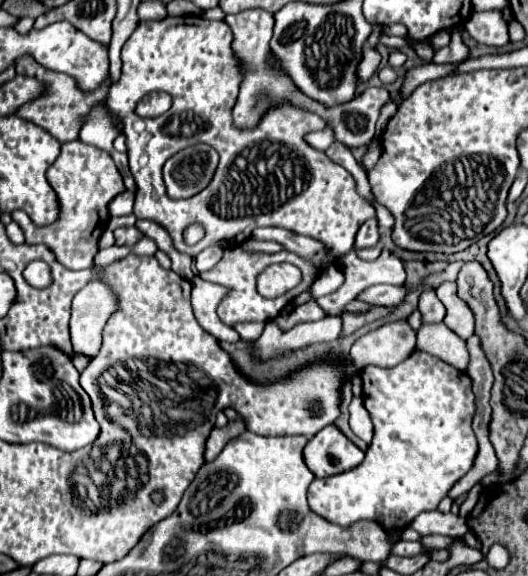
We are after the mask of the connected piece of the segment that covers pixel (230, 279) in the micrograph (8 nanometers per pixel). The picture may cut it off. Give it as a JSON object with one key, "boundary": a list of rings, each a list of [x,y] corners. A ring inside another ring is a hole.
{"boundary":[[[234,246],[234,248],[226,248],[222,260],[220,260],[212,270],[202,272],[200,276],[202,276],[204,280],[216,282],[216,284],[220,282],[222,286],[230,288],[230,294],[228,294],[228,296],[222,300],[222,304],[218,306],[218,316],[220,316],[220,320],[222,320],[224,324],[234,326],[234,324],[238,324],[238,322],[270,322],[270,320],[274,320],[274,318],[296,298],[296,294],[302,294],[302,292],[306,290],[306,286],[310,286],[312,282],[316,282],[318,274],[320,274],[320,268],[318,268],[318,266],[314,266],[310,260],[306,260],[306,258],[294,254],[294,252],[282,250],[282,252],[278,252],[278,254],[260,254],[260,252],[246,252],[246,250],[242,250],[240,246]],[[282,260],[284,260],[284,262],[292,262],[292,264],[296,264],[296,266],[302,270],[302,276],[304,276],[302,282],[300,282],[294,290],[290,290],[290,292],[286,292],[284,296],[278,296],[278,298],[274,298],[274,300],[260,296],[258,290],[256,290],[256,276],[258,276],[266,266],[270,266],[270,264],[274,264],[274,262],[282,262]]]}

